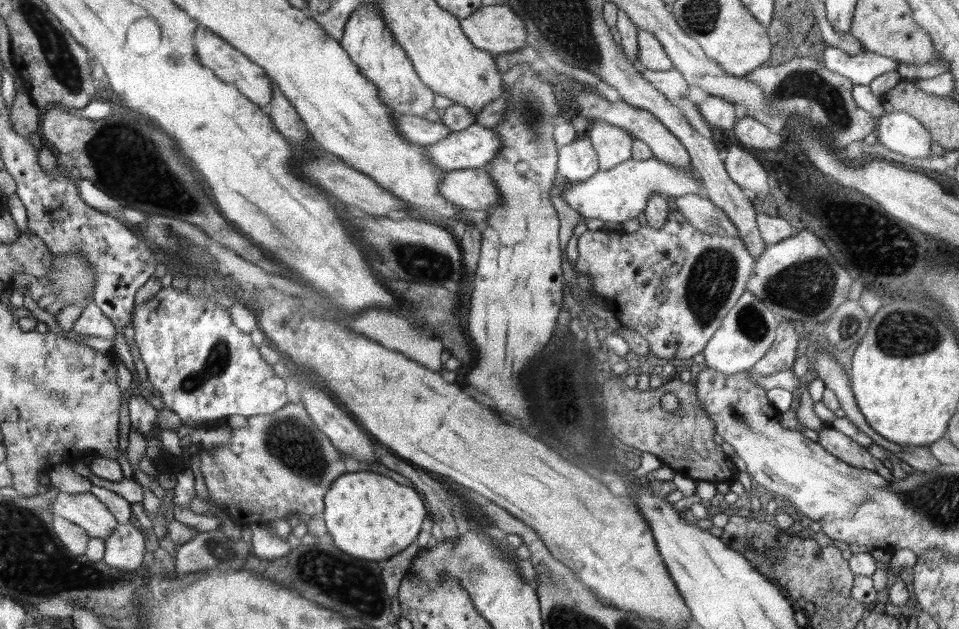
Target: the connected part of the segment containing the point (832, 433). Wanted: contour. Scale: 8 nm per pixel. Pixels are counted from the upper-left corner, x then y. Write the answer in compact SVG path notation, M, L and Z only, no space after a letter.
M826 426L820 430L819 436L818 443L842 462L856 468L868 469L886 480L894 479L891 470L884 466L880 459L872 456L866 447L857 444L848 436L842 435L842 432Z

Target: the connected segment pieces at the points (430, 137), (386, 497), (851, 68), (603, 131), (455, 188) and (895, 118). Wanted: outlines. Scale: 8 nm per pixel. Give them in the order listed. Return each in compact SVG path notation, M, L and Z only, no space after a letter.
M394 113L394 122L398 132L412 144L426 146L434 144L450 135L450 128L441 122L429 121L416 115Z
M360 468L356 472L344 474L334 480L324 497L324 511L322 518L327 526L327 539L334 538L334 546L354 558L364 558L364 560L386 561L400 550L416 542L418 534L422 528L422 522L426 519L427 508L420 494L408 486L402 486L380 473Z
M832 46L824 51L824 66L849 78L854 85L869 85L876 76L899 70L898 62L890 57L868 51L853 56Z
M594 121L587 136L598 156L598 170L610 170L632 156L633 137L623 128Z
M461 169L446 172L438 183L438 194L464 210L488 210L502 201L498 188L484 169Z
M893 112L876 119L876 134L888 150L908 158L932 156L931 134L914 116Z

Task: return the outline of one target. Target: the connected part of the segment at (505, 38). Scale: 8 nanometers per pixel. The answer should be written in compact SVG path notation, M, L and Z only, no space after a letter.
M481 4L472 15L459 20L459 26L476 48L489 52L495 59L502 52L525 46L530 39L522 20L508 4Z

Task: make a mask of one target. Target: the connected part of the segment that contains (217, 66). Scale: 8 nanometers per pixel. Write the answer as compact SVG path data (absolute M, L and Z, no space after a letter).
M202 25L196 28L194 44L196 53L198 53L198 59L200 59L202 65L210 68L222 82L234 85L238 88L238 91L252 102L260 105L263 109L267 109L270 100L272 100L272 79L262 67L254 64L248 56L244 56L243 52L234 48L234 46L230 46L226 40L213 34Z

